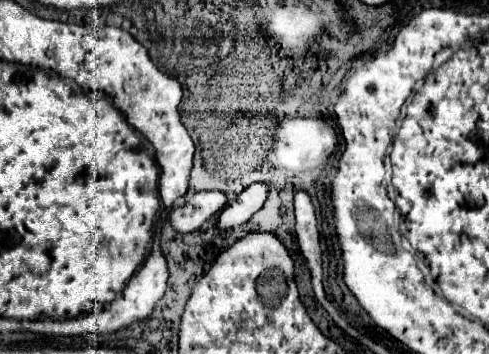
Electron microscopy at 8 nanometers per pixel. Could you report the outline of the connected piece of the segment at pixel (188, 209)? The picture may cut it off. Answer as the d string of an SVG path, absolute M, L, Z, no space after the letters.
M218 190L196 192L170 212L170 224L178 232L194 232L206 220L218 214L226 204L228 204L228 198L224 192L218 192Z

